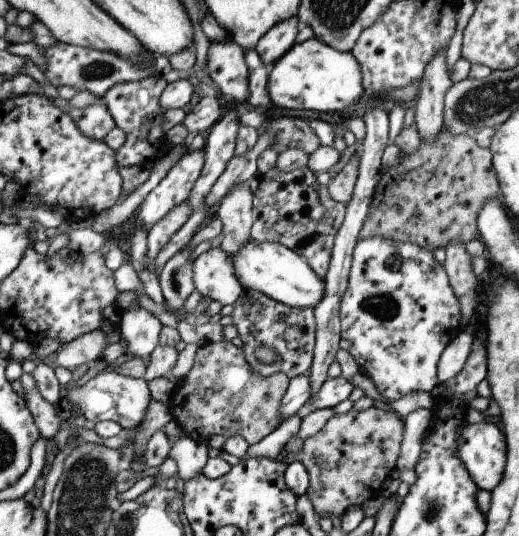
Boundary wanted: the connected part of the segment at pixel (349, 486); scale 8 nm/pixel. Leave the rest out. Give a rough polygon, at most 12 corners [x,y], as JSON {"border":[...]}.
{"border":[[335,414],[296,460],[318,518],[381,497],[402,419]]}

